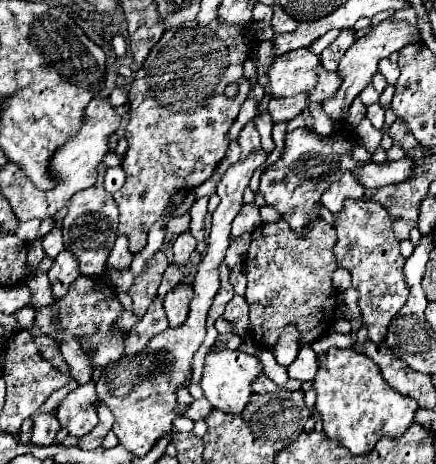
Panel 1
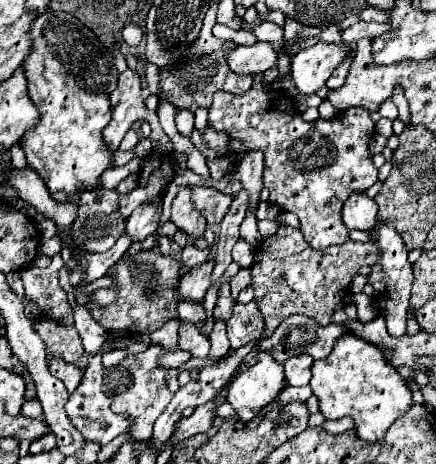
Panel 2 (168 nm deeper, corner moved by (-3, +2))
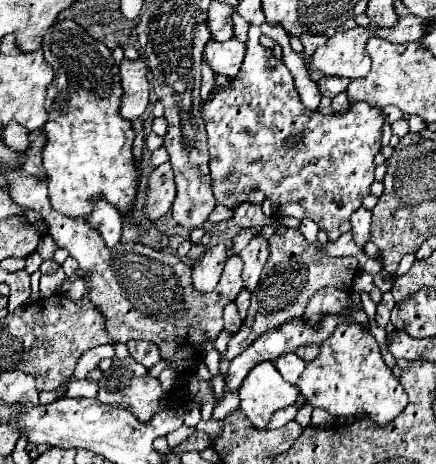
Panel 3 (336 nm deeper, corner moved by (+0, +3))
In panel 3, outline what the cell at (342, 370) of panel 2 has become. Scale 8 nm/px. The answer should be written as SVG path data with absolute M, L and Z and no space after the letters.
M338 324L334 334L322 342L320 356L306 364L302 380L298 380L300 394L312 406L326 410L332 416L360 416L366 414L376 426L386 426L408 404L398 378L384 364L380 346L372 334L360 324Z

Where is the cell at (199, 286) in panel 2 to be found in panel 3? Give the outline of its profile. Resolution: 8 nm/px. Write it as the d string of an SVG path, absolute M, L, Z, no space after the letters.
M220 242L214 248L208 248L204 252L204 256L192 266L194 290L210 292L220 280L226 258L228 258L228 254L226 254L226 244L224 242Z

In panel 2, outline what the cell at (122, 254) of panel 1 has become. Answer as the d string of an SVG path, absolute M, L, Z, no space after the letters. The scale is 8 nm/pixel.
M163 203L139 205L127 219L127 235L133 237L135 241L143 241L147 235L157 233L161 211L163 211Z

